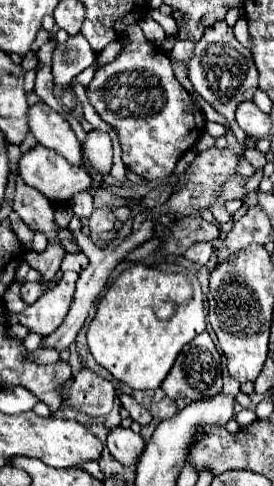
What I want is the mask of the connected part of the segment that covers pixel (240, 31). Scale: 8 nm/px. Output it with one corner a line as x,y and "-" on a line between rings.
239,19
239,21
237,21
237,25
233,27
233,31
235,31
237,41
241,41
247,49
251,49
251,47
253,47
251,37
249,37
249,31
247,31
247,21
245,21
245,19

